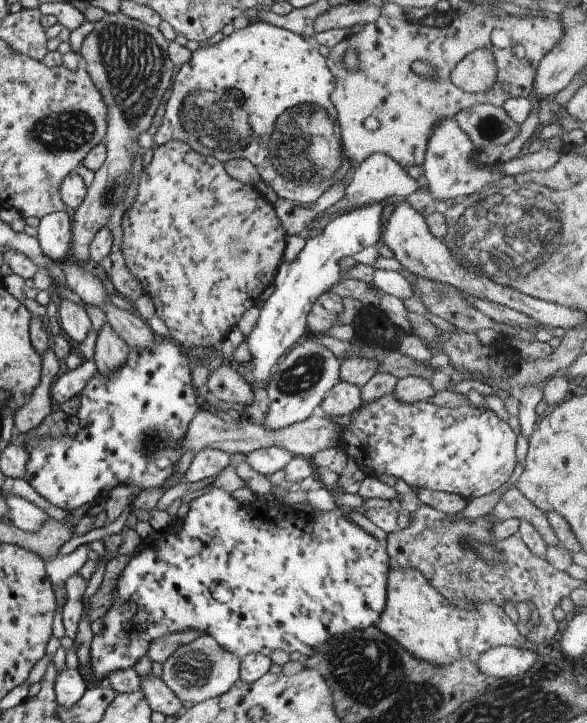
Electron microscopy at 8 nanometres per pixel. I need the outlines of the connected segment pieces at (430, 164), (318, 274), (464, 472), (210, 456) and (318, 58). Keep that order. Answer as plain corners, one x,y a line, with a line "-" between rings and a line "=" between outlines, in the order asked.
445,118
445,120
437,120
437,124
433,126
431,134
426,144
424,152
424,161
421,166
423,168
423,180
427,184
427,190
434,201
445,202
445,200
461,200
466,195
476,193
481,188
486,188
491,182
499,180
504,174
493,168
485,168
477,166
473,162
473,144
467,135
453,118
=
380,202
340,211
322,224
317,236
305,241
294,260
281,261
272,282
273,292
263,301
257,322
245,340
251,354
249,364
255,386
266,388
276,363
308,333
306,318
313,302
341,280
339,260
379,241
383,230
381,211
=
385,394
377,400
361,404
351,412
351,422
339,430
340,446
346,456
351,456
358,468
368,476
395,476
401,478
412,489
431,489
451,493
467,502
497,490
507,482
515,468
514,446
518,434
506,422
499,419
490,409
471,408
457,405
453,408
433,406
430,402
417,401
405,404
395,400
393,394
=
205,448
193,455
189,467
184,473
183,482
193,483
204,478
217,476
228,467
230,455
222,450
=
253,19
249,24
241,29
234,29
229,36
223,37
220,42
209,46
200,47
191,52
191,58
187,64
183,64
173,78
171,92
165,105
165,113
161,120
161,125
154,132
152,139
155,146
164,145
173,140
185,142
191,150
197,154
213,156
222,163
235,158
245,158
249,160
259,173
260,180
263,180
281,200
294,203
295,206
309,208
313,203
331,186
333,182
341,182
350,173
351,162
345,157
341,142
339,141
339,124
337,122
337,112
329,100
329,95
335,90
335,80
326,64
326,58
319,54
317,48
309,45
304,38
287,29
269,26
264,22

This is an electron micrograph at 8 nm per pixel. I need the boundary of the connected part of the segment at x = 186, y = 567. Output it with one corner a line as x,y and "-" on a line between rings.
208,488
201,496
189,501
189,511
184,518
175,519
163,532
153,532
146,540
142,541
139,549
130,556
129,562
121,570
121,574
115,580
115,605
106,610
101,618
103,630
94,635
91,640
89,650
89,680
86,681
87,687
95,687
98,683
104,684
109,674
117,670
133,668
139,658
146,655
149,642
153,642
160,636
185,630
197,630
203,635
211,636
223,650
229,654
235,654
239,660
243,660
247,654
261,653
266,657
273,650
281,650
285,654
299,652
302,658
309,658
315,654
315,650
321,650
321,644
329,642
329,638
335,638
339,634
349,634
351,630
365,630
379,622
379,616
385,608
385,591
387,590
387,574
391,566
389,556
386,552
385,543
364,531
360,526
352,522
346,513
346,509
336,507
324,511
313,509
312,514
305,514
299,510
289,507
281,510
281,503
273,498
271,510
263,512
259,508
245,508
239,506
237,501
221,488

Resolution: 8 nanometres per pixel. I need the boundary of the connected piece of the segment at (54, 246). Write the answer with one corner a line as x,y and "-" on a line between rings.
65,211
42,216
37,226
37,242
41,254
59,263
70,252
71,220

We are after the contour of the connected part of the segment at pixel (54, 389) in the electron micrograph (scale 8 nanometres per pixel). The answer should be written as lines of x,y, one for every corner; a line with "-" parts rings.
83,360
74,370
63,369
49,387
50,398
63,404
70,398
79,396
79,392
87,386
89,378
93,378
95,371
96,366
93,360

